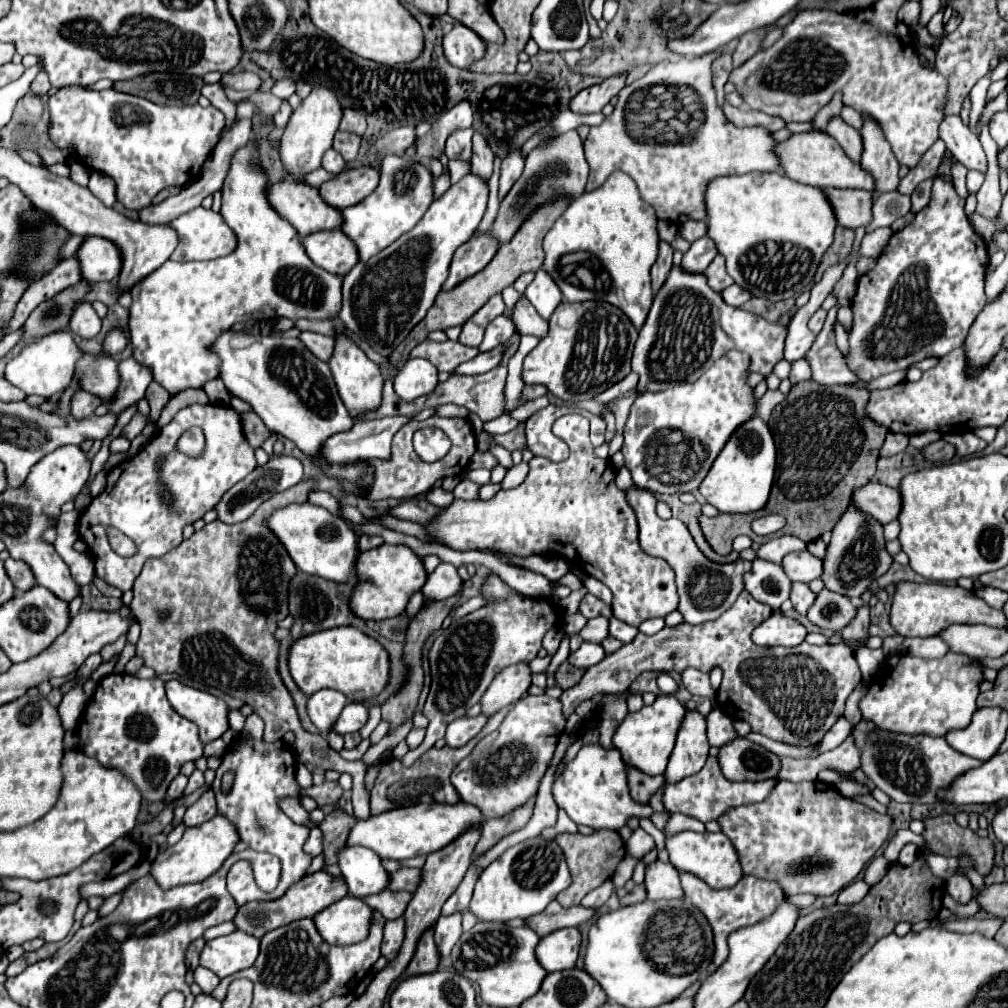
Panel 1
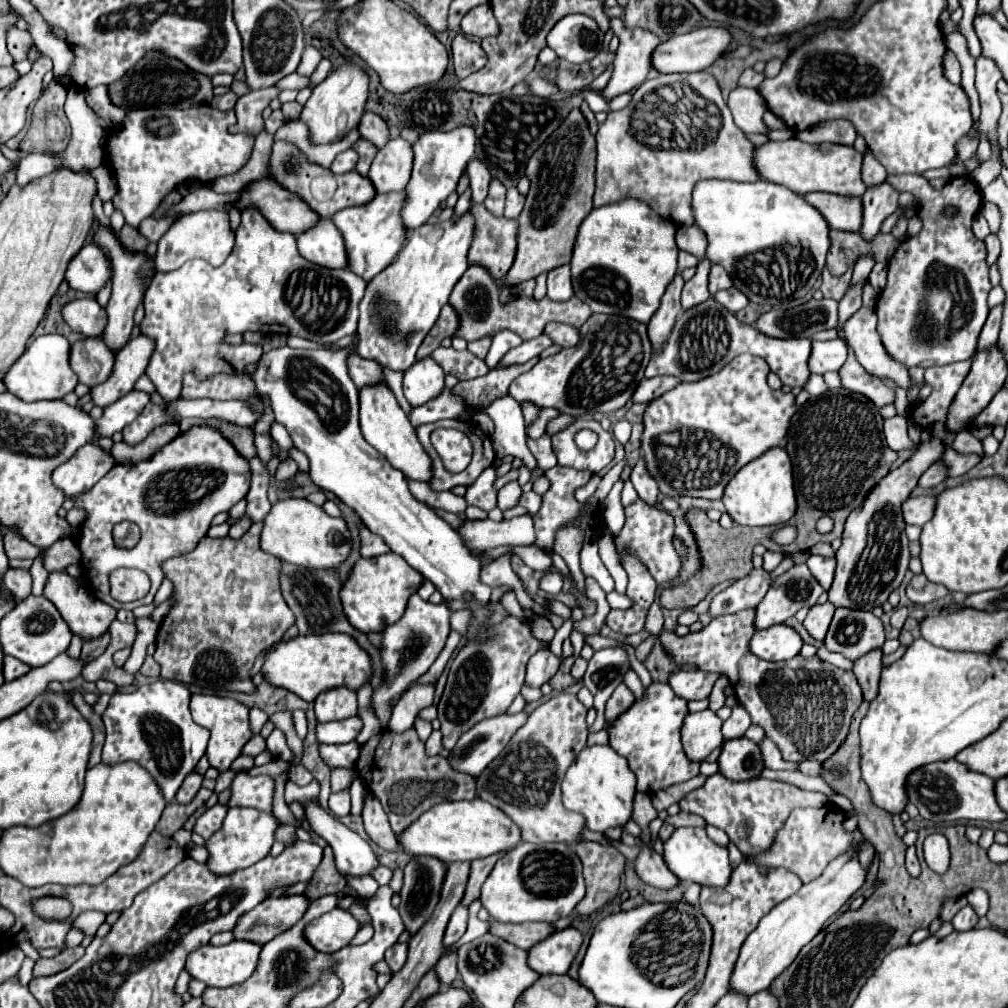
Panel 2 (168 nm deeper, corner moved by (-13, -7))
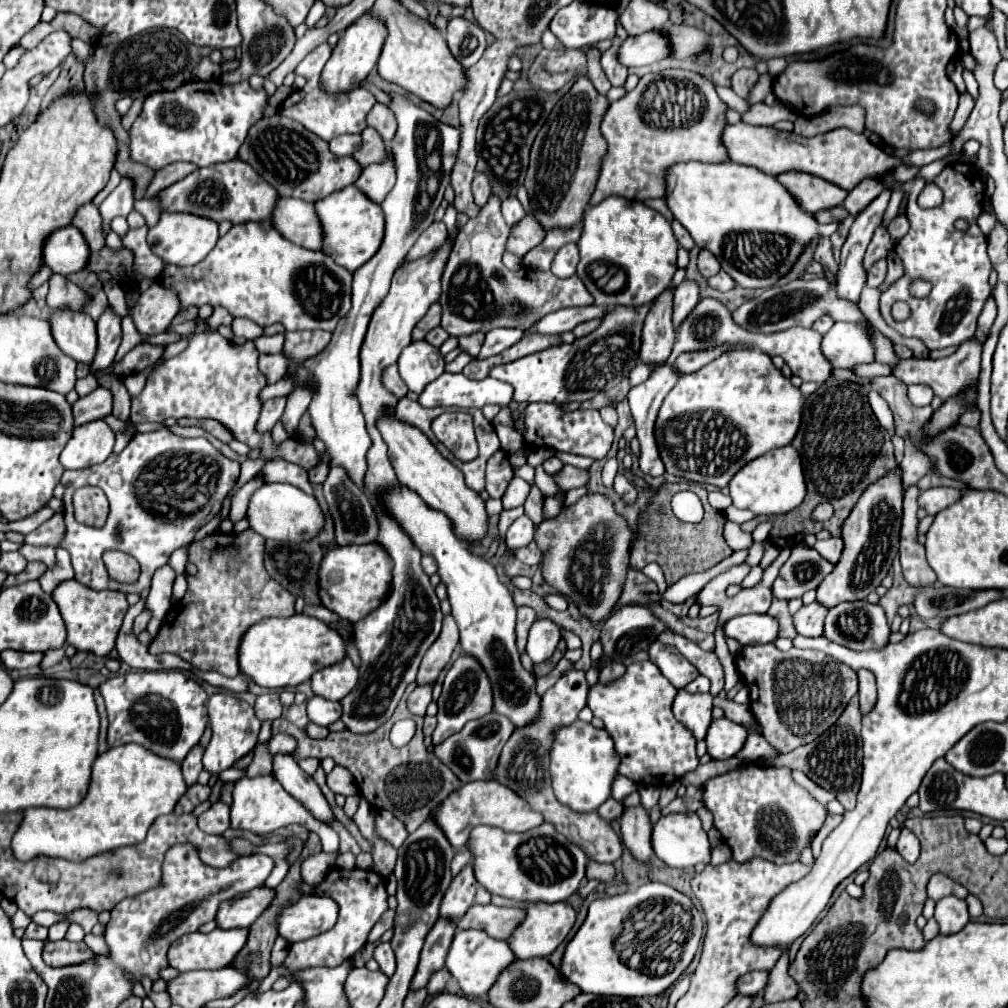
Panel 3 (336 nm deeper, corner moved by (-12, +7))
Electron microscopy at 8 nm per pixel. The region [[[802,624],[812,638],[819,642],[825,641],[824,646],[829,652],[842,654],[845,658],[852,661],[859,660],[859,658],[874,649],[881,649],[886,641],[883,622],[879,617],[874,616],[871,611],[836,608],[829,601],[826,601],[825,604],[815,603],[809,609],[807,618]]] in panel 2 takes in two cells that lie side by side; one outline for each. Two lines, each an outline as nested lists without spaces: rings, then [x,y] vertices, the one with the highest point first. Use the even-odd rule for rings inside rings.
[[[829,601],[825,604],[815,603],[814,606],[809,609],[807,613],[807,618],[802,622],[803,627],[807,629],[807,633],[818,640],[823,641],[829,626],[831,625],[831,619],[834,616],[836,606]]]
[[[836,608],[824,641],[829,652],[842,654],[848,660],[854,661],[874,649],[881,649],[886,641],[886,633],[881,619],[871,611]]]

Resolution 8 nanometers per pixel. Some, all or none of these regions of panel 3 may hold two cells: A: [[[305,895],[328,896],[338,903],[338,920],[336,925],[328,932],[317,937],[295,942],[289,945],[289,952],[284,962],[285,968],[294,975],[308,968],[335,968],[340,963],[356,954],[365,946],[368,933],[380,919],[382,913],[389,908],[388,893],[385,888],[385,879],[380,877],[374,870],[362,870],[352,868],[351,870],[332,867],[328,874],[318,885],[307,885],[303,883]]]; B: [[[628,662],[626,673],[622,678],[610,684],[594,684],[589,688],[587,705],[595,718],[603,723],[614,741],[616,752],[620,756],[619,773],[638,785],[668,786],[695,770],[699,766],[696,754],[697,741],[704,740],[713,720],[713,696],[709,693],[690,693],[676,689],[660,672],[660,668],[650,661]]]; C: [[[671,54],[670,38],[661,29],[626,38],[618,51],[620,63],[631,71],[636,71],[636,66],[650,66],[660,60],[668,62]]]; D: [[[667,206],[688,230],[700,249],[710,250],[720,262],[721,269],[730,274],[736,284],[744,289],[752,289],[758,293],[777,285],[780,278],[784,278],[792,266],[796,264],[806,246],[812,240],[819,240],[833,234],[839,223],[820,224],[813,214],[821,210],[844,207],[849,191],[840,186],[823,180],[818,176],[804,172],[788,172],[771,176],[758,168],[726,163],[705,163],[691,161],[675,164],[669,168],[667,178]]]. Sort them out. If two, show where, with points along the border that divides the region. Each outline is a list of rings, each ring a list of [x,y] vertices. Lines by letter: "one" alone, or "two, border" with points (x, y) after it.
A: one
B: two, border (678, 689), (671, 703), (672, 713), (697, 740)
C: one
D: two, border (777, 176), (776, 178), (812, 214)

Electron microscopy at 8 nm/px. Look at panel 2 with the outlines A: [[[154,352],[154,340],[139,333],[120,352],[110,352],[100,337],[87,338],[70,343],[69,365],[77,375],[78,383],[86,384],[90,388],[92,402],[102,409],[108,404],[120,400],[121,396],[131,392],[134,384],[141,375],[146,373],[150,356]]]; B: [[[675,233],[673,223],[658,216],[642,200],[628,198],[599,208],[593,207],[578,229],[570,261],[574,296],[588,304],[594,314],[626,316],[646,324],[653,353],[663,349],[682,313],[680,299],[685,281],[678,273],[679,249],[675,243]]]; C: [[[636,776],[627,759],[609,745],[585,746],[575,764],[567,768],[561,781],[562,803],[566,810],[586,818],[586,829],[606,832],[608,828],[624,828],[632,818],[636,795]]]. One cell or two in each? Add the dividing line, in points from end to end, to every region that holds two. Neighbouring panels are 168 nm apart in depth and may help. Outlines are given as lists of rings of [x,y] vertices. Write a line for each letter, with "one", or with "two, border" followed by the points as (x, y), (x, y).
A: two, border (114, 353), (114, 362), (107, 378), (90, 389)
B: two, border (677, 272), (664, 289), (656, 312), (646, 325)
C: one

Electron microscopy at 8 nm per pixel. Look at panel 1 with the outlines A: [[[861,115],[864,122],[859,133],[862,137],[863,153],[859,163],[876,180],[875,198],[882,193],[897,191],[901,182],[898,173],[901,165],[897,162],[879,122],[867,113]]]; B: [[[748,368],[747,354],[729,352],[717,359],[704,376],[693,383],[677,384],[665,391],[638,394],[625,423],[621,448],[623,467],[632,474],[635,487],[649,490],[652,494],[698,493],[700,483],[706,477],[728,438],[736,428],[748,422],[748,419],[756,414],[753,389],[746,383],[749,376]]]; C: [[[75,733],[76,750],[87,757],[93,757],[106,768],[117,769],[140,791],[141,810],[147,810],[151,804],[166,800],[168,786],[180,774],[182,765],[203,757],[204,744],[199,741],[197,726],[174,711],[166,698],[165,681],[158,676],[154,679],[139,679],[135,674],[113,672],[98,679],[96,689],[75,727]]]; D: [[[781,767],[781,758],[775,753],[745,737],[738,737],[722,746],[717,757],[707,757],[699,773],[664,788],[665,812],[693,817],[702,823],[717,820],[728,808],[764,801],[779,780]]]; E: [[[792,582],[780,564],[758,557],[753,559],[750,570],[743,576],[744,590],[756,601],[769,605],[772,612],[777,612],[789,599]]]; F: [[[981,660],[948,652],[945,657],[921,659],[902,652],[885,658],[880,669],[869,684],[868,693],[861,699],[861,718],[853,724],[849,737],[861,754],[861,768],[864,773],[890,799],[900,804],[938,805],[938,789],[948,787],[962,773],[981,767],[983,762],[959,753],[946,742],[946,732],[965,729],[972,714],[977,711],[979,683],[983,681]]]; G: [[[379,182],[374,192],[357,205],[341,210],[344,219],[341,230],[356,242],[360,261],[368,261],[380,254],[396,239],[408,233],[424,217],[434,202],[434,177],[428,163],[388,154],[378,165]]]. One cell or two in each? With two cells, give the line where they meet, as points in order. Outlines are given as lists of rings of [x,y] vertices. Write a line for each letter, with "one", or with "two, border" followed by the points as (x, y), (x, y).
A: one
B: one
C: one
D: two, border (717, 757), (719, 769), (730, 780), (776, 780)
E: one
F: two, border (861, 718), (870, 719), (879, 728), (887, 730), (912, 735), (924, 733), (944, 736)
G: one

